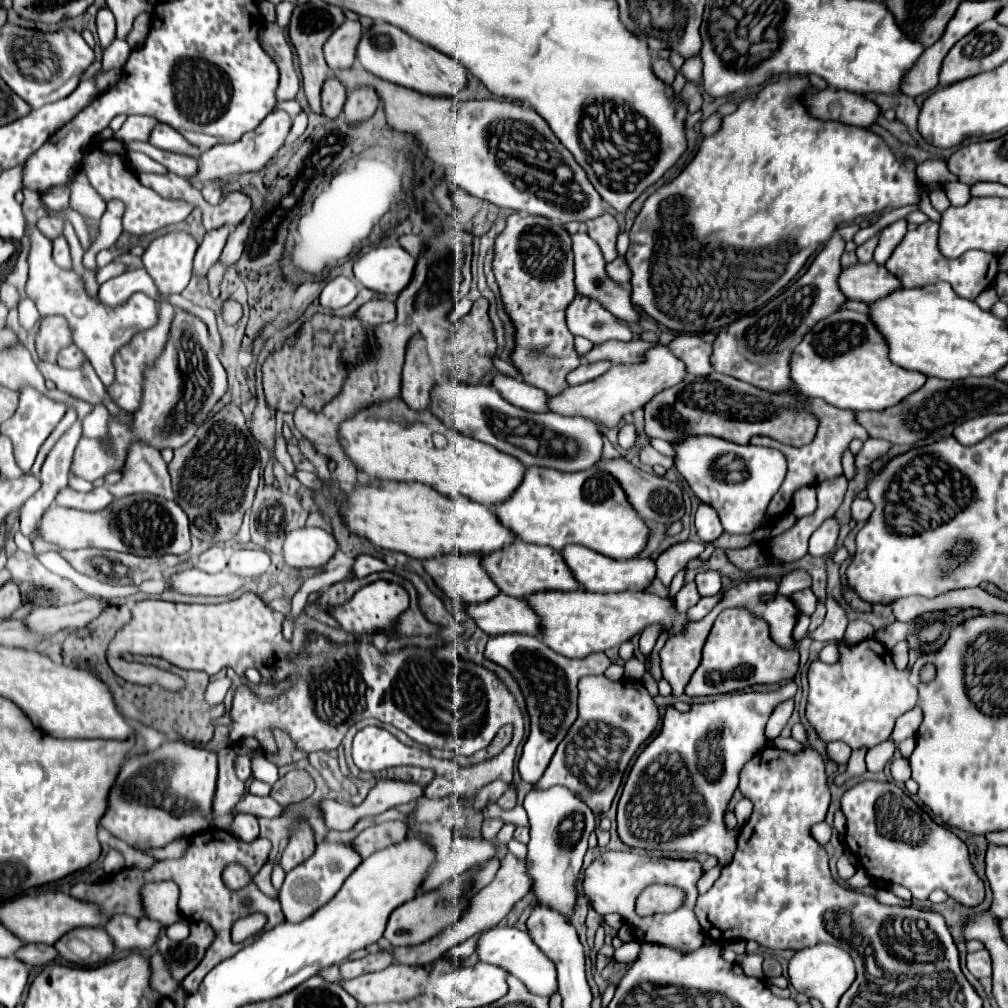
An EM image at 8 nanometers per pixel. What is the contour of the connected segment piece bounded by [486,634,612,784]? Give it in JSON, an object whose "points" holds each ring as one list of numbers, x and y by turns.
{"points":[[504,634,490,638,486,644,486,658,506,668,526,698,526,710,530,714,530,736,518,760,518,772,522,782,534,784,540,780,556,752,556,746,578,718,578,680,582,676,604,674,612,662,604,652,588,654,586,658,568,658,548,648,542,638,528,634]]}

